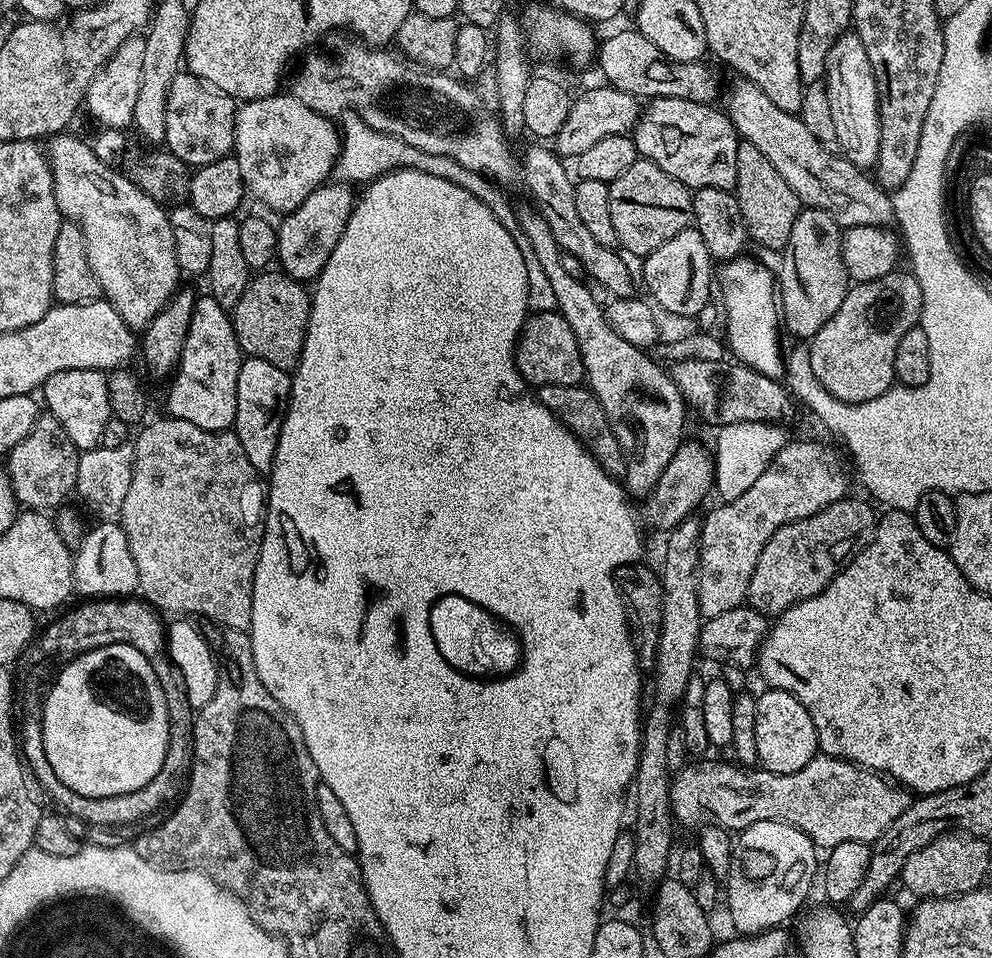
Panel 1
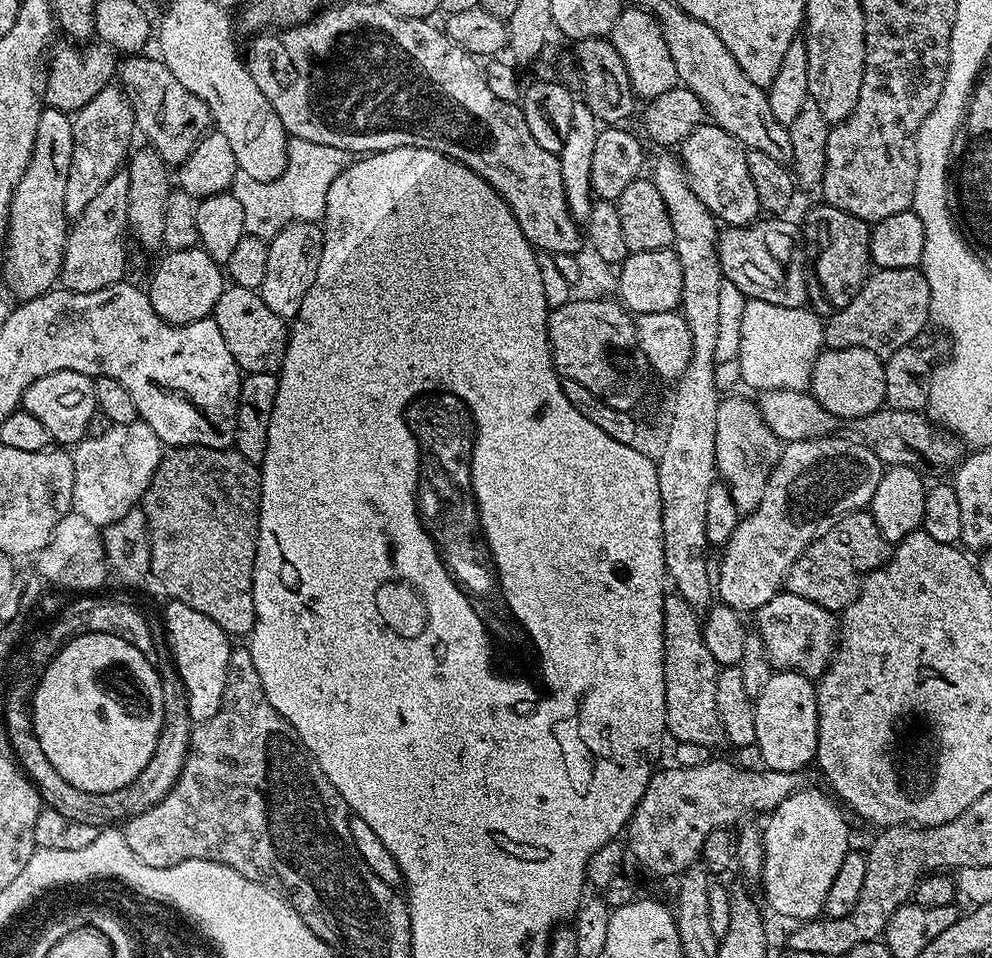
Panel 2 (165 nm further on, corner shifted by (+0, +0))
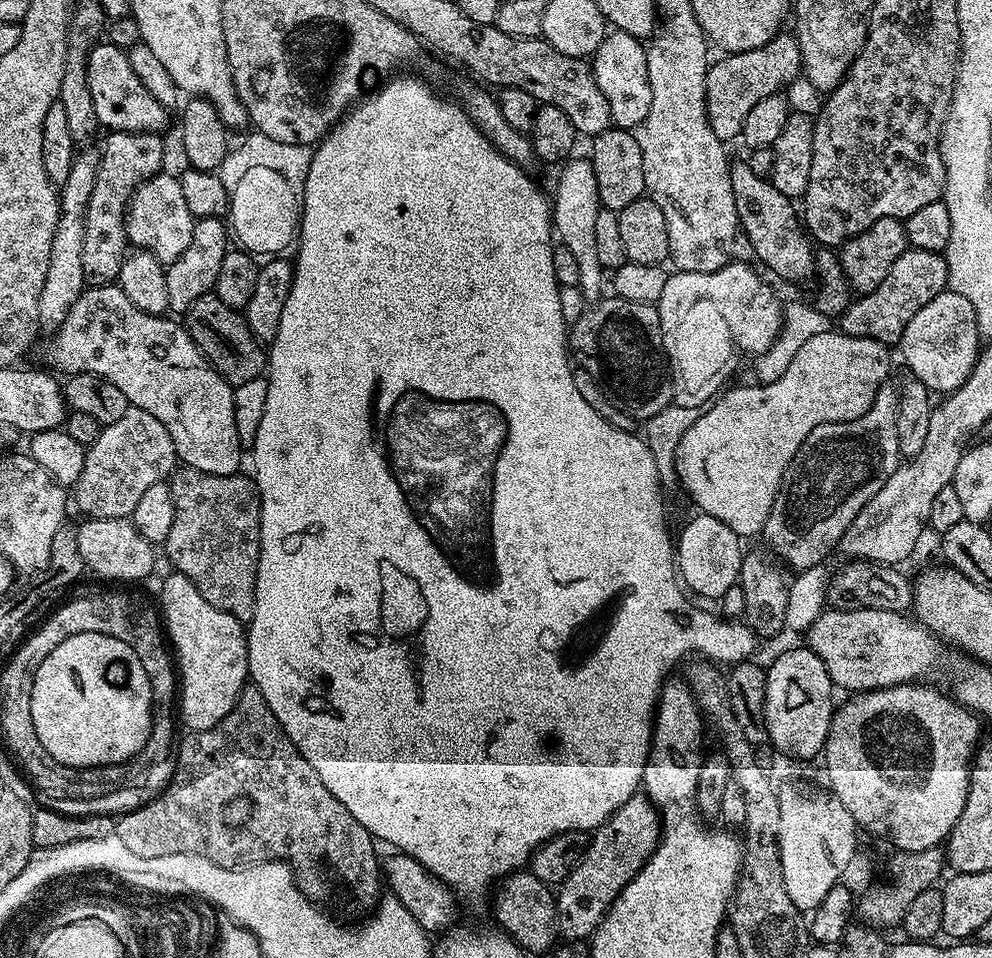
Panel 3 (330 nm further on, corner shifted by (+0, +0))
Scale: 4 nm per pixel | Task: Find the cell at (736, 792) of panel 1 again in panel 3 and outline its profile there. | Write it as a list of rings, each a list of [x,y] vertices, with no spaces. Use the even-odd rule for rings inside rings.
[[[643,794],[631,796],[624,805],[617,810],[605,824],[600,825],[591,833],[592,841],[587,841],[584,855],[580,857],[576,868],[564,881],[558,885],[556,898],[556,927],[559,935],[565,941],[587,941],[596,928],[604,920],[608,908],[618,898],[620,891],[626,887],[638,874],[638,870],[644,868],[646,861],[652,856],[652,852],[660,844],[662,831],[662,817],[657,812],[652,801]]]

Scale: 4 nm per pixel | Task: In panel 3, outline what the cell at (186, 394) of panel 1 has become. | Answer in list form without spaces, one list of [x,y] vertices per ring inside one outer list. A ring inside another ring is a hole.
[[[115,283],[85,287],[84,293],[76,299],[74,306],[70,306],[66,318],[58,326],[57,332],[60,333],[52,340],[52,360],[64,371],[64,374],[89,372],[95,376],[106,378],[106,382],[114,382],[114,386],[118,386],[118,390],[122,390],[122,394],[126,394],[131,407],[146,410],[146,414],[154,414],[154,418],[158,418],[158,422],[162,422],[162,426],[166,426],[166,430],[176,447],[176,459],[181,465],[194,470],[202,470],[206,474],[235,476],[241,471],[240,455],[242,455],[242,449],[240,447],[240,439],[238,438],[238,430],[234,426],[233,385],[229,384],[226,378],[222,378],[222,374],[218,374],[216,367],[204,357],[202,350],[193,342],[191,334],[189,334],[183,323],[176,321],[175,324],[174,321],[168,319],[167,315],[151,316],[142,310],[138,310],[138,306],[134,306],[134,302],[130,302],[130,298],[126,298],[124,291]]]

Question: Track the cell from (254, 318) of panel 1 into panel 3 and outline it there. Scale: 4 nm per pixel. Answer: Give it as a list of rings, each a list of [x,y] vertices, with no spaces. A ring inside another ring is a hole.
[[[215,291],[207,292],[194,306],[183,313],[182,323],[188,329],[193,342],[202,350],[209,360],[226,378],[229,384],[235,386],[242,382],[250,382],[250,378],[264,376],[266,372],[266,348],[250,330],[248,321],[244,319],[243,311],[231,308],[222,302]]]

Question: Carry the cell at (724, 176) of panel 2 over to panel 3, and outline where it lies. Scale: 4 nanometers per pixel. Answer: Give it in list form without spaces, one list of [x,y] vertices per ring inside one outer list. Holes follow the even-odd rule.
[[[747,162],[733,163],[732,189],[734,206],[740,219],[739,231],[749,240],[757,261],[764,263],[776,276],[800,284],[816,275],[816,254],[803,223],[801,213],[793,201],[772,185],[771,179],[754,174]]]

